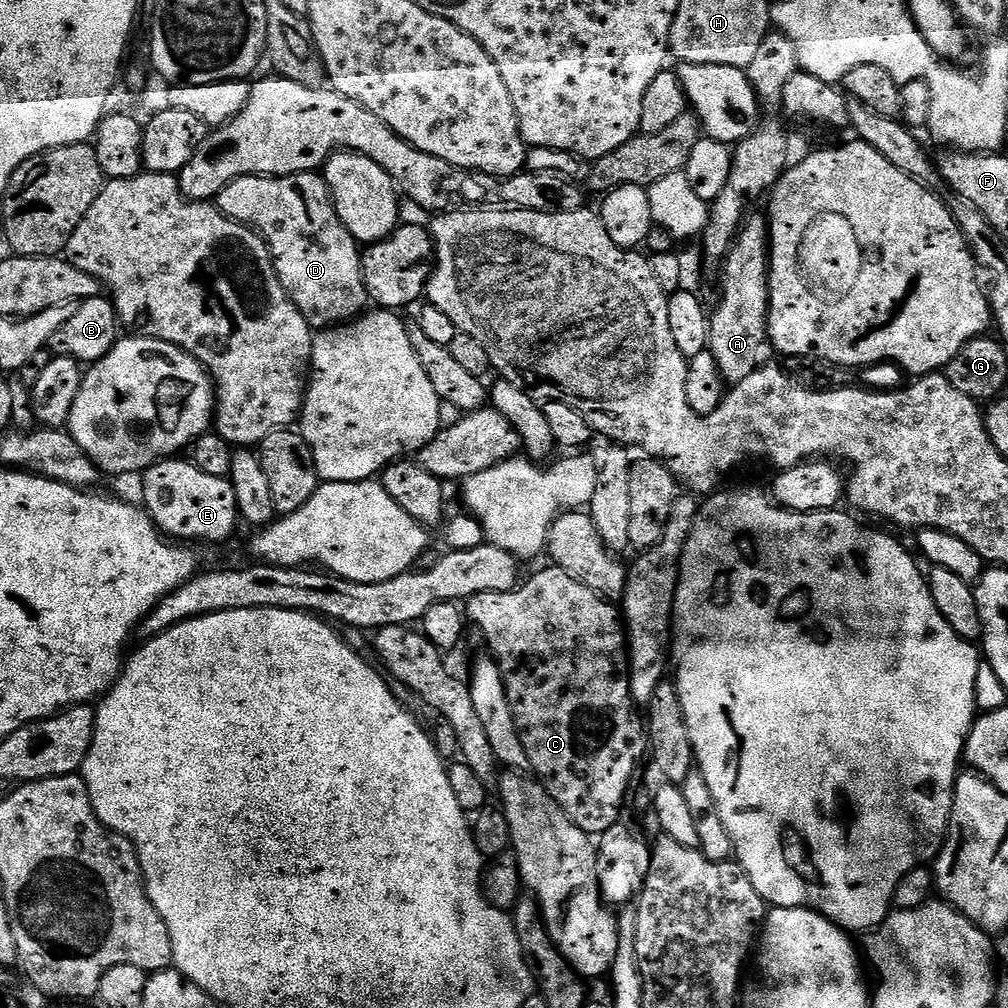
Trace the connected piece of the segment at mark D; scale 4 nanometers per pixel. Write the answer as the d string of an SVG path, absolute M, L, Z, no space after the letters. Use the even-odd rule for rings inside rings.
M323 175L243 176L231 180L214 203L223 216L259 232L272 256L276 277L313 329L339 326L369 307L360 266L361 245L338 218Z

